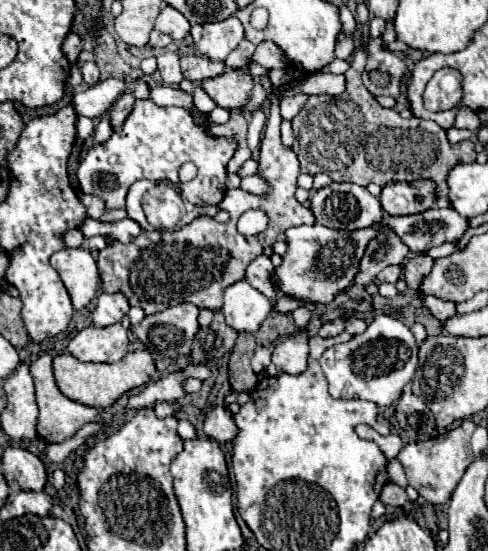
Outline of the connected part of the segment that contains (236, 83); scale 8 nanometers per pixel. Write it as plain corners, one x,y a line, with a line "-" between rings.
226,69
220,77
200,83
204,91
224,109
244,109
250,101
254,79
242,69

